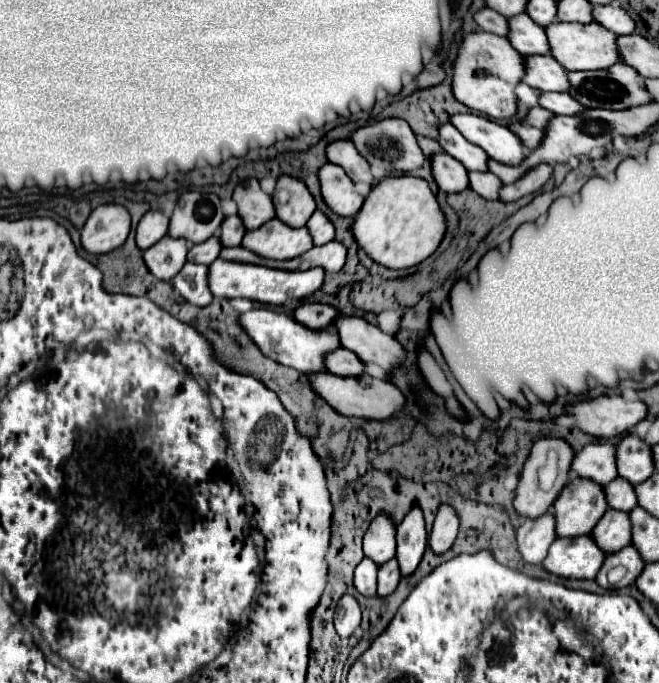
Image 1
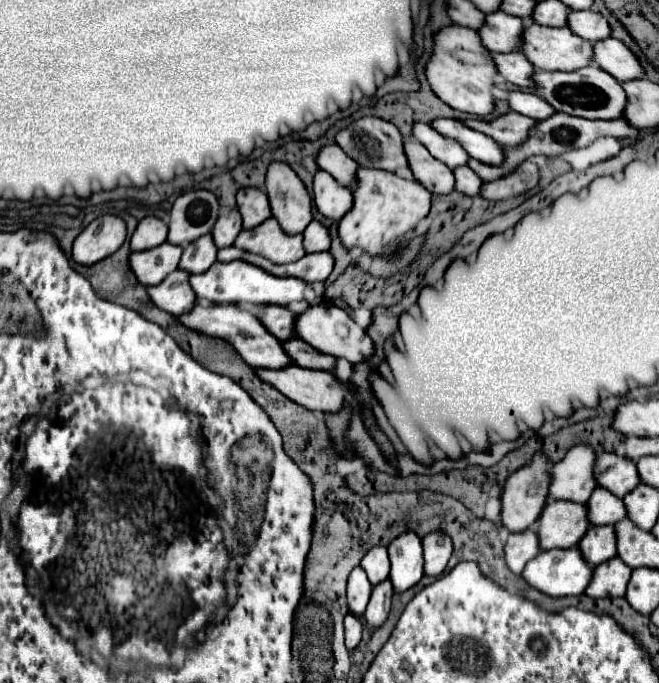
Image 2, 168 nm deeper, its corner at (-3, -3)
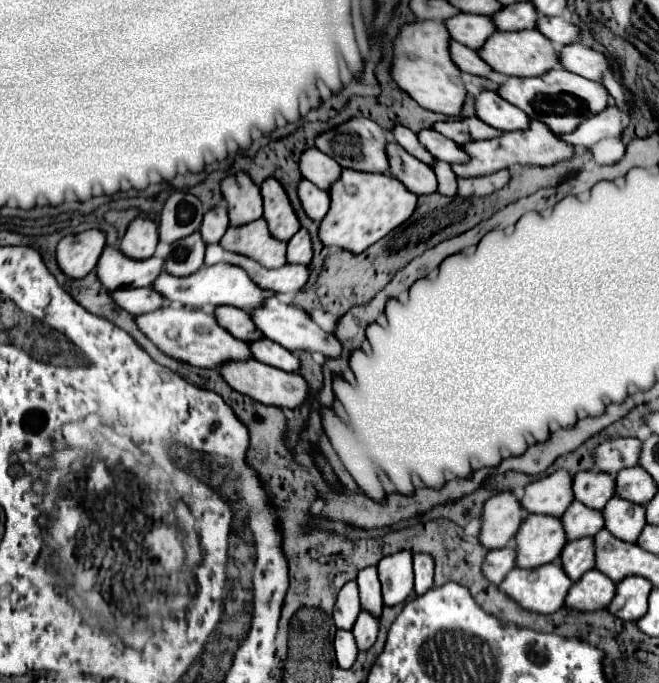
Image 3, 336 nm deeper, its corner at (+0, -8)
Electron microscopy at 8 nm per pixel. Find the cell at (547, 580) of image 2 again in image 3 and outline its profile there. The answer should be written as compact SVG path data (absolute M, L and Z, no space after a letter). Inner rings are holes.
M549 562L539 568L515 568L499 584L503 592L509 592L513 600L519 600L527 610L553 614L567 598L571 578L565 574L559 562Z

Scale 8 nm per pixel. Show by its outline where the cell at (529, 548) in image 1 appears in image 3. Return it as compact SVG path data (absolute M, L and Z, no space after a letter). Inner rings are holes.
M511 546L489 550L489 554L485 558L485 566L483 566L485 576L493 584L501 584L503 578L507 576L507 572L511 572L515 568L515 558L517 558L517 552Z

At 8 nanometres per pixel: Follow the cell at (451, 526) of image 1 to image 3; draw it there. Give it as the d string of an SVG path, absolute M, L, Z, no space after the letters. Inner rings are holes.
M417 552L413 558L415 558L415 592L425 594L433 586L435 560L431 554L425 552Z

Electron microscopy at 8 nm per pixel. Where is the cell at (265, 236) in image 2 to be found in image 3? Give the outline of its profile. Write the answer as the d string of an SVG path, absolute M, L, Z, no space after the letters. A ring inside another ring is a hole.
M259 218L243 228L231 226L219 244L229 252L257 260L265 268L281 268L287 264L287 242L271 236L265 218Z

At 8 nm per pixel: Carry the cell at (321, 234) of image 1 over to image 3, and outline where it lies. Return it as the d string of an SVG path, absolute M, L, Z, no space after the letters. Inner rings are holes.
M301 228L287 242L287 262L289 264L309 264L313 260L313 244L307 228Z

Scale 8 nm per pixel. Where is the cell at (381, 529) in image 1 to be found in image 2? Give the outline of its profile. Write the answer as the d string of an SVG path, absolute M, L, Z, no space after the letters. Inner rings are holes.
M374 547L370 549L364 559L362 559L362 569L368 575L368 581L372 585L378 585L382 581L388 579L388 571L390 571L390 561L388 561L388 551L386 547Z

